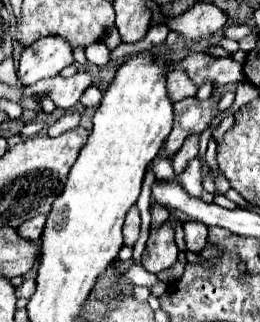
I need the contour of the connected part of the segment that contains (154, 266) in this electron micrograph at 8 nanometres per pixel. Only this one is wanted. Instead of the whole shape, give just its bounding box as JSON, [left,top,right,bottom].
[140,218,178,274]

